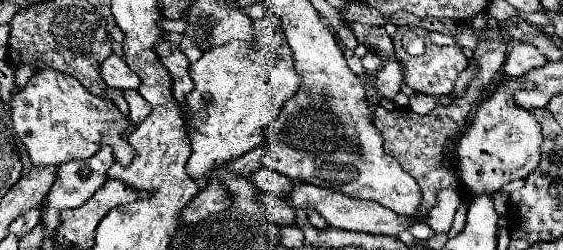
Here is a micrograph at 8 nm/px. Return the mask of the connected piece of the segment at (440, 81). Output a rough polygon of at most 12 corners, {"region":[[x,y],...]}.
{"region":[[394,38],[404,82],[430,96],[450,94],[468,58],[458,44],[426,40],[422,56]]}

